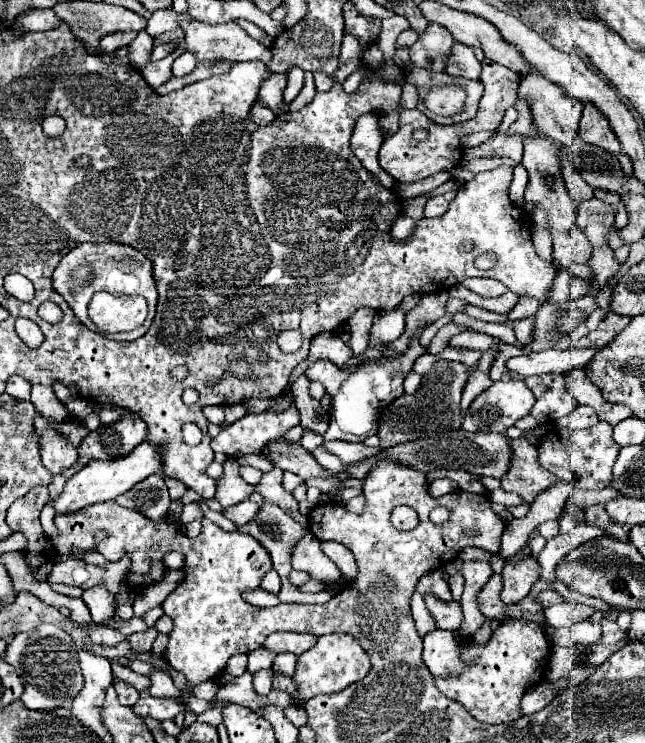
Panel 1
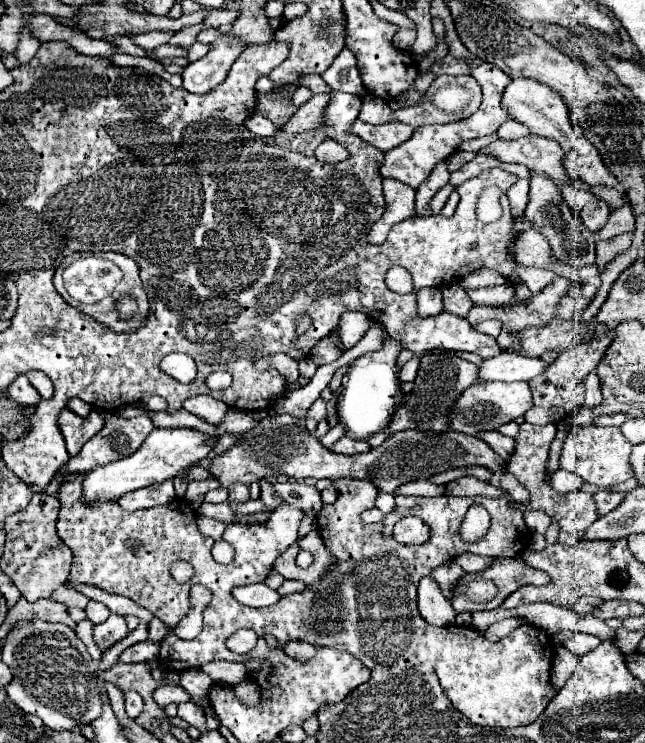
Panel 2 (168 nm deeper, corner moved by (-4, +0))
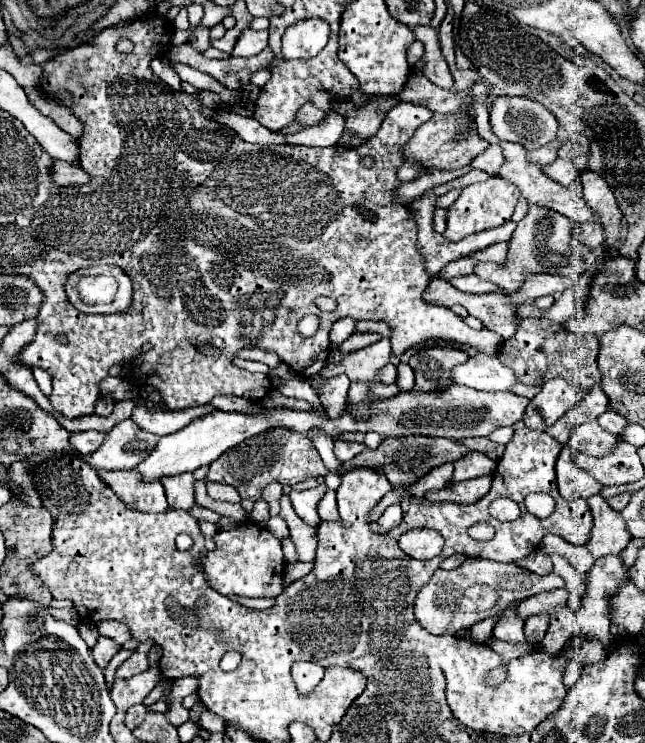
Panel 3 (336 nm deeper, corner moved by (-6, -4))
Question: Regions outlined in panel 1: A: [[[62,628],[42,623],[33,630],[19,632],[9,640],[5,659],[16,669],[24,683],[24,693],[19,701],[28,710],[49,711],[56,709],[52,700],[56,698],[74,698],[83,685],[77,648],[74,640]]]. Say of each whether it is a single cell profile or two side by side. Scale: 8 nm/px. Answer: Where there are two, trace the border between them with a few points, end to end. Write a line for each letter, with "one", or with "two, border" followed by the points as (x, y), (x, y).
A: one

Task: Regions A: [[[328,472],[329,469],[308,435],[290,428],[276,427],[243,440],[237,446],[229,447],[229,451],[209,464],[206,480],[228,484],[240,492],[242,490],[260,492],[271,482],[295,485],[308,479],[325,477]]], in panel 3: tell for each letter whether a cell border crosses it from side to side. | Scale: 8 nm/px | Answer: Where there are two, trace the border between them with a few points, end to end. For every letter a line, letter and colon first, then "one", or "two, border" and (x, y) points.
A: one

